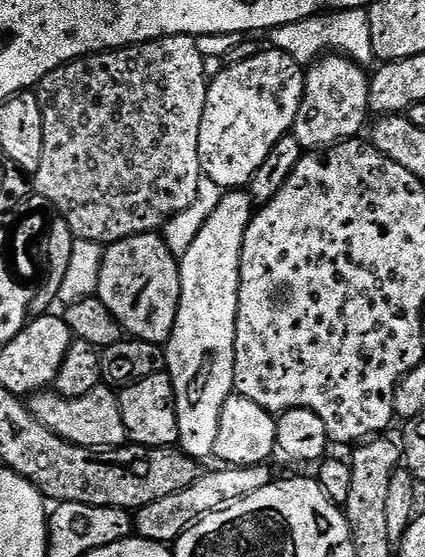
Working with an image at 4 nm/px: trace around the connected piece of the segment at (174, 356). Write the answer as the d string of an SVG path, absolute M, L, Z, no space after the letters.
M227 191L201 231L189 246L189 251L179 261L181 295L179 310L171 337L165 342L167 368L175 392L177 411L178 448L189 457L210 458L213 443L217 443L217 427L221 419L221 407L229 399L235 388L235 332L237 331L237 307L239 306L239 264L245 231L253 216L253 198L247 191Z

